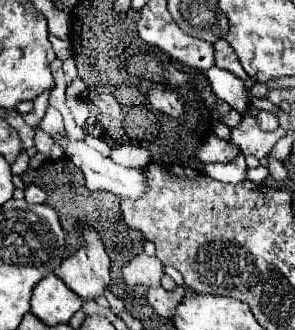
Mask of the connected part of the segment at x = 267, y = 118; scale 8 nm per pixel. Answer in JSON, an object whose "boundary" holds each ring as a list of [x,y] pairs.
{"boundary":[[[260,111],[260,115],[257,115],[257,121],[262,128],[270,128],[270,131],[276,131],[278,129],[278,119],[272,115],[272,113],[266,113],[266,111]]]}

